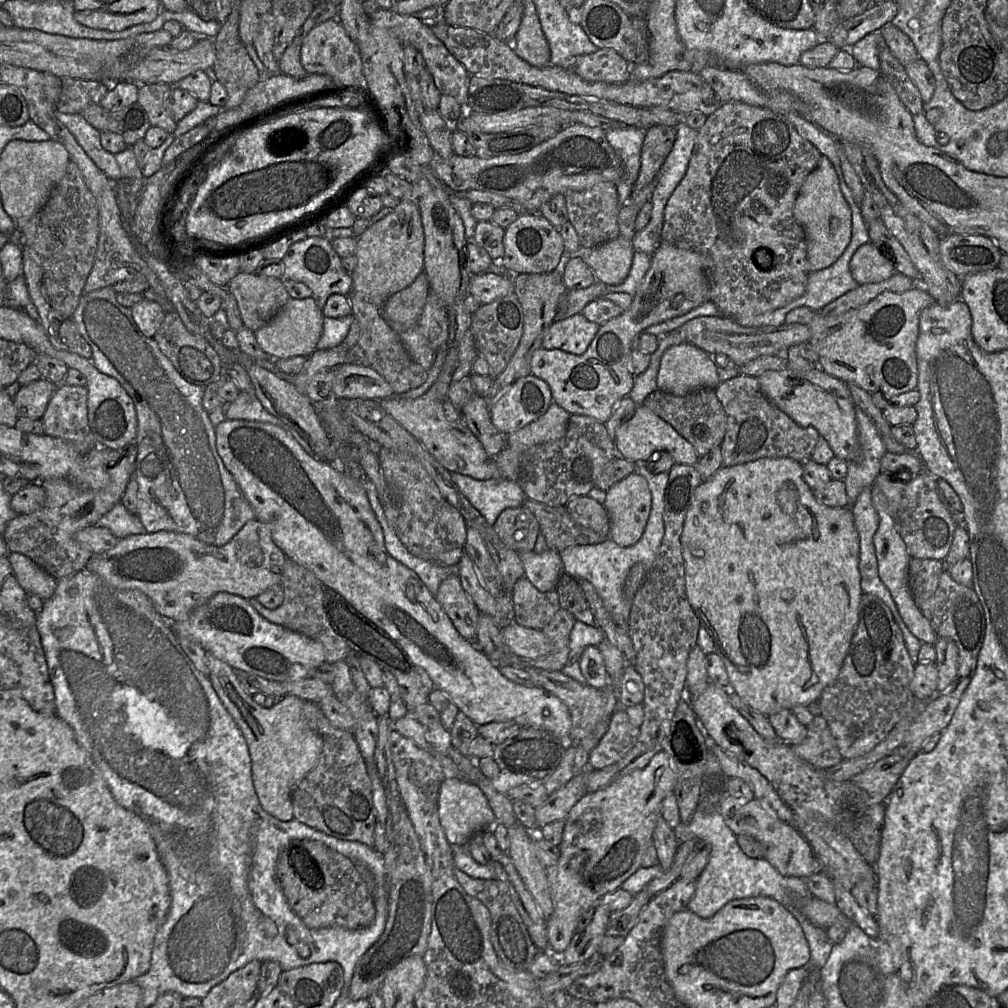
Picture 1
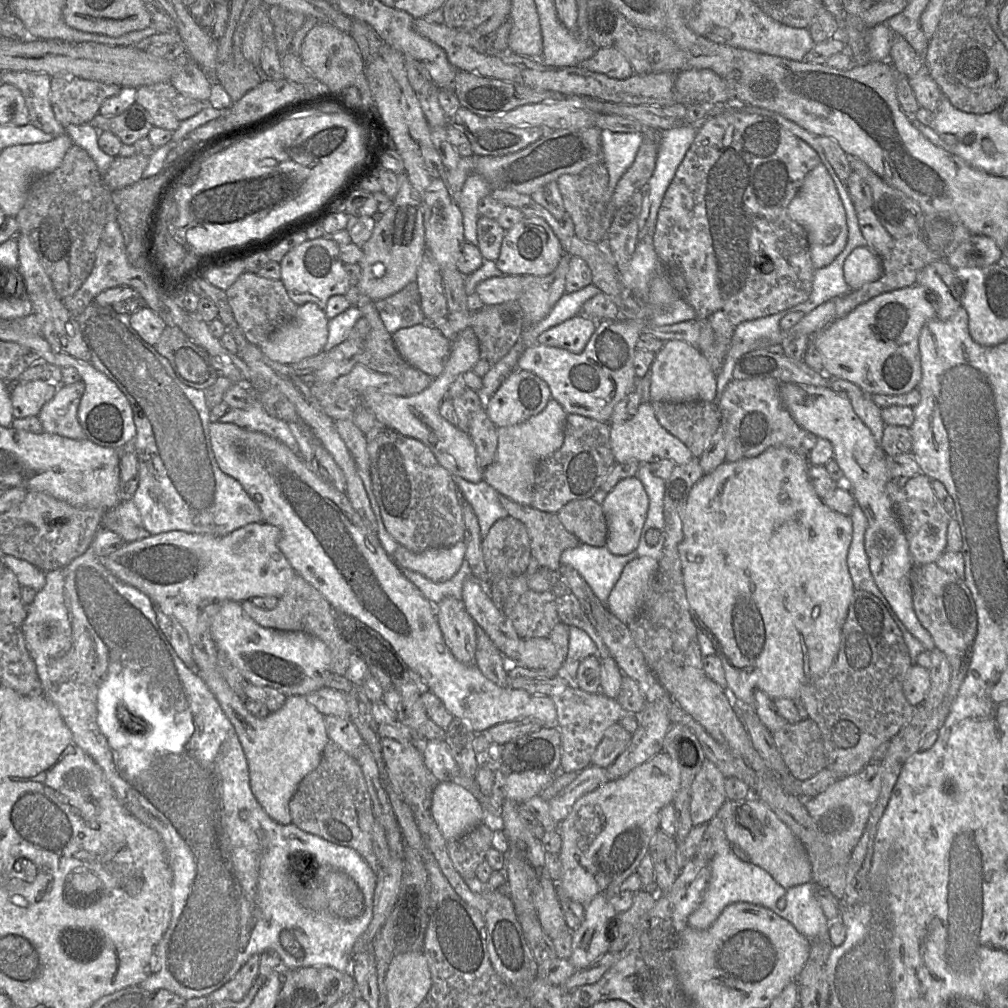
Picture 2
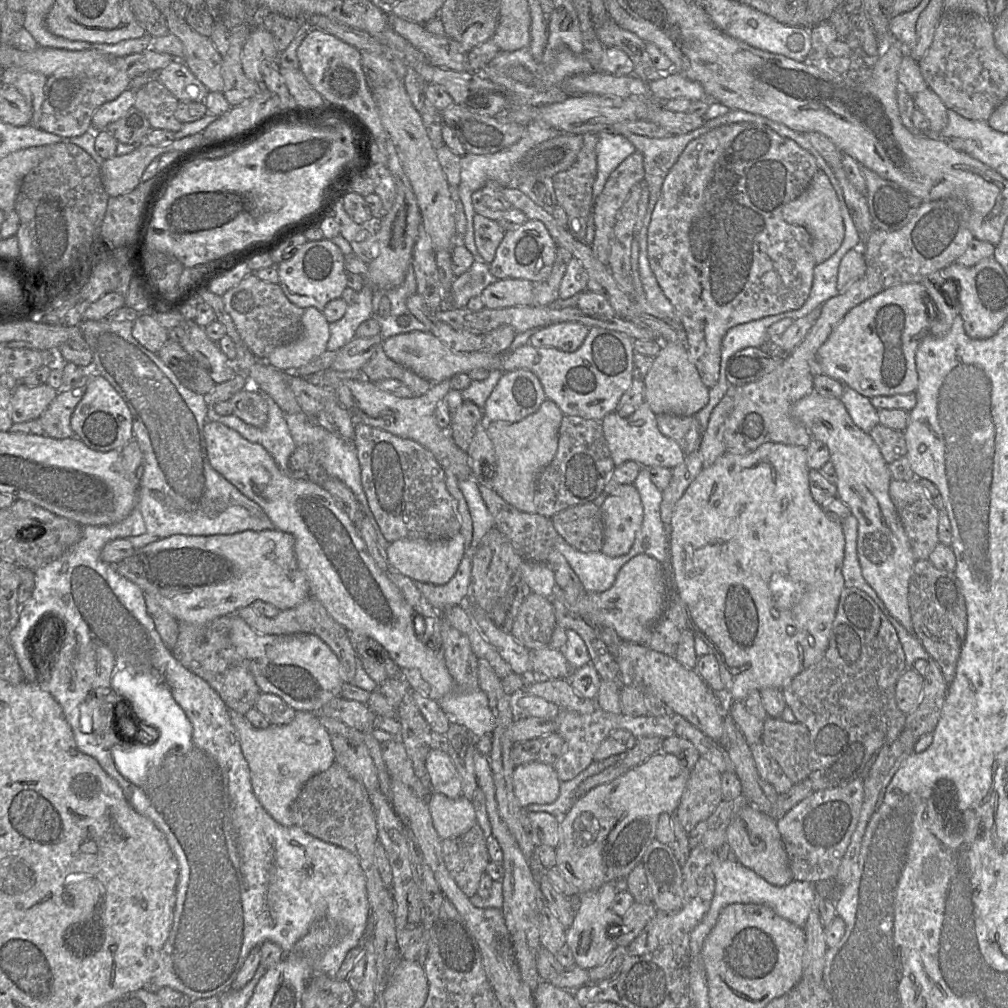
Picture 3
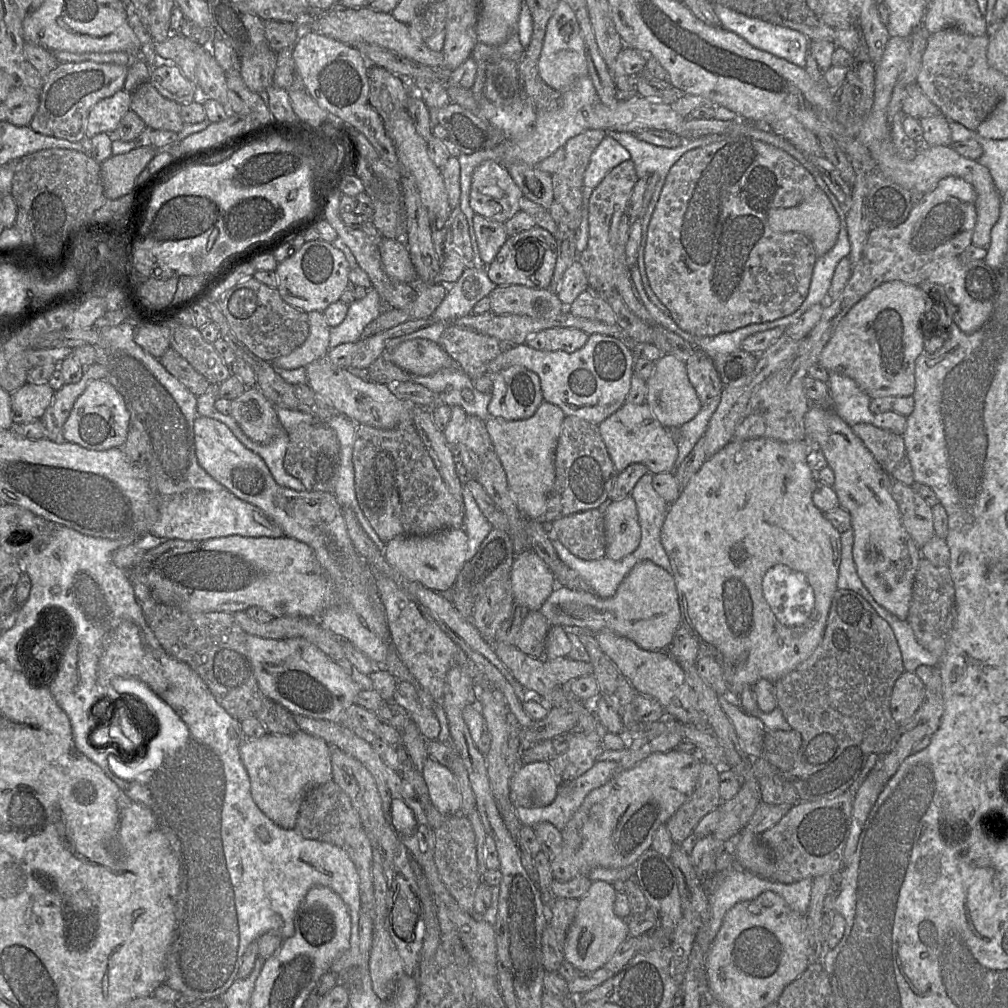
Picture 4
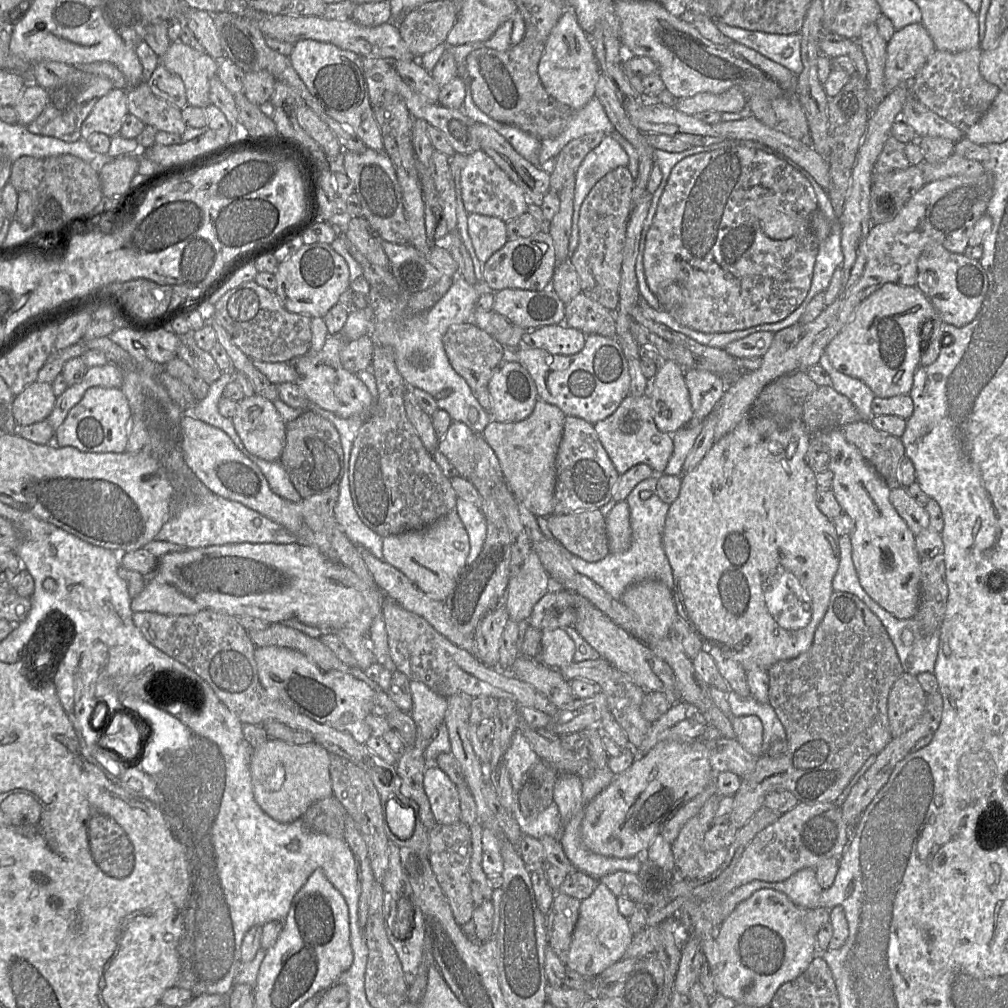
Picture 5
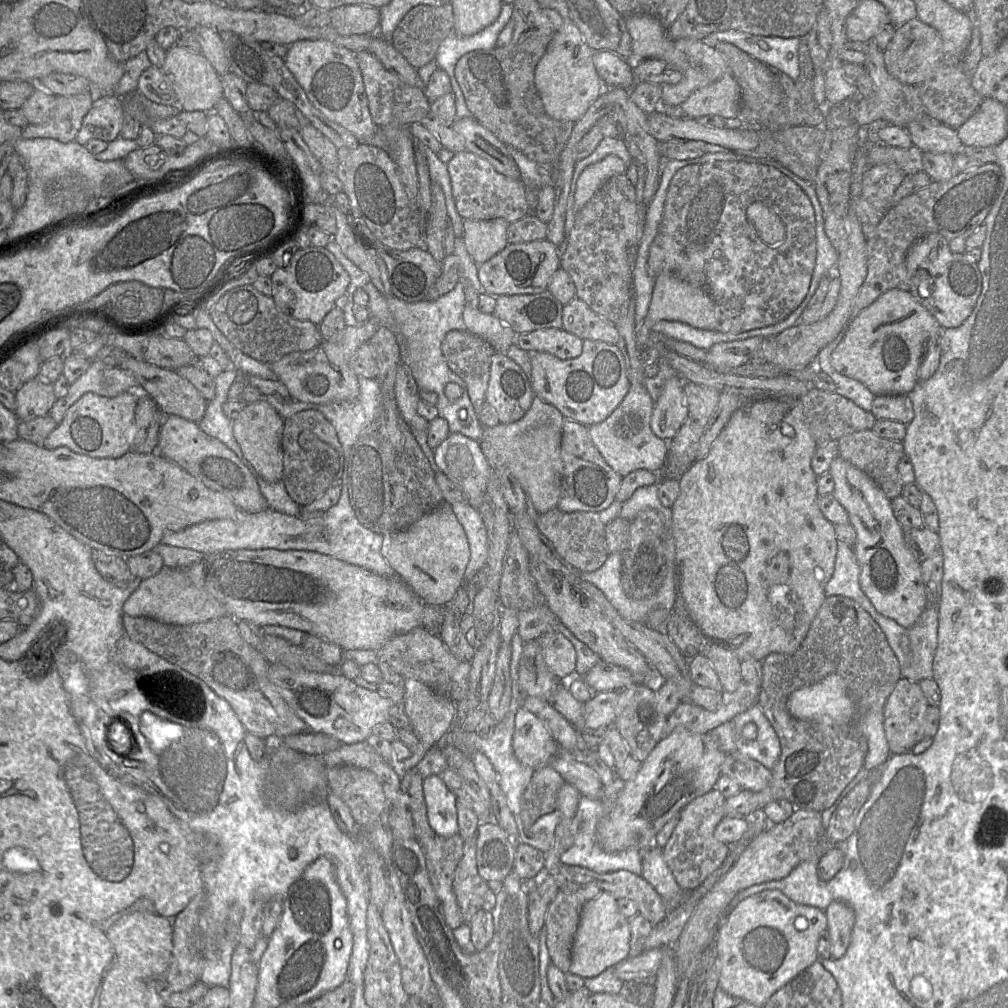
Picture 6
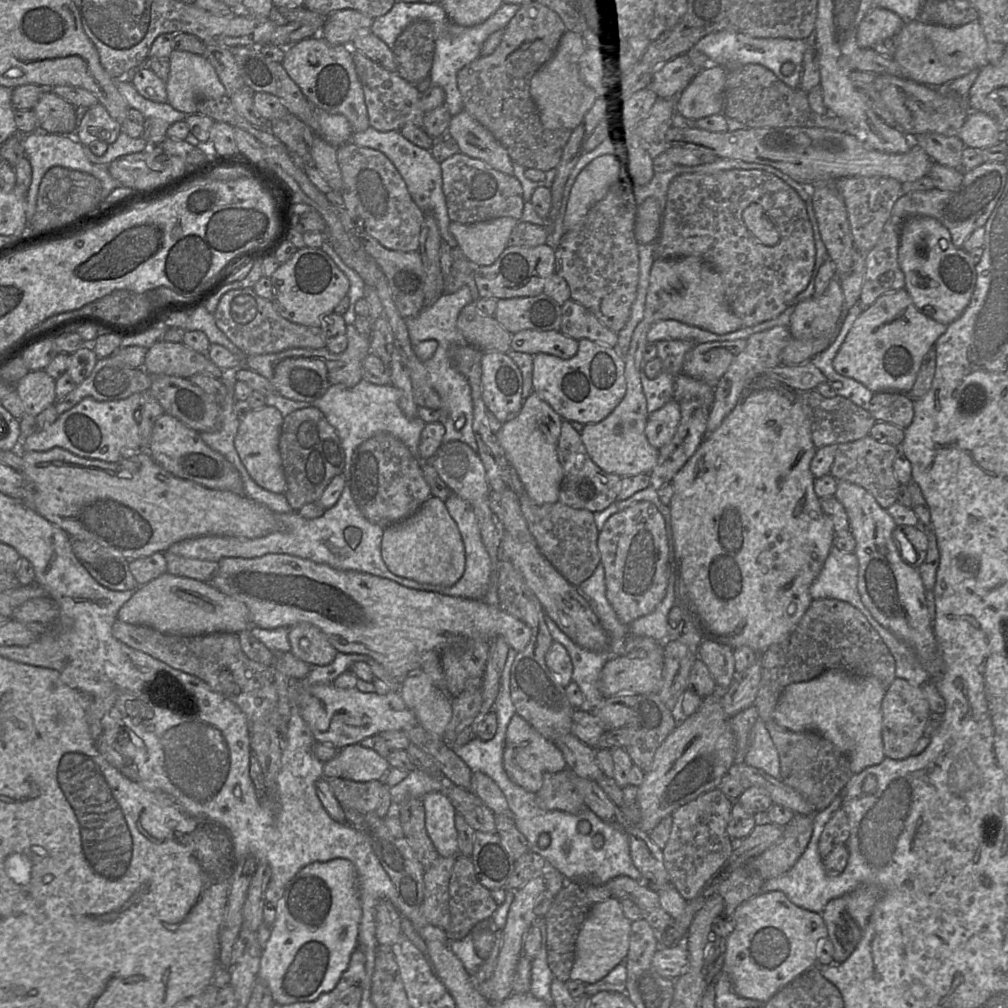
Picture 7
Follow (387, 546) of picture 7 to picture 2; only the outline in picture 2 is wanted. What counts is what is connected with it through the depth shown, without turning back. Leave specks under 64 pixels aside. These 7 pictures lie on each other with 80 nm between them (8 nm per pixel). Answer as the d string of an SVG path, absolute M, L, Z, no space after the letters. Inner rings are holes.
M462 540L453 546L428 549L420 553L400 545L391 558L400 569L419 572L434 582L445 582L457 573L465 553L466 544Z

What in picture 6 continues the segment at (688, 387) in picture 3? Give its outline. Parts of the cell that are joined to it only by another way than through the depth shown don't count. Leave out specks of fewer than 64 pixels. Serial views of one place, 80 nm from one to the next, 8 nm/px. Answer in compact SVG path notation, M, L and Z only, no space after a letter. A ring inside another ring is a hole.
M676 374L665 382L654 402L651 429L657 437L669 441L676 435L687 415L684 380Z

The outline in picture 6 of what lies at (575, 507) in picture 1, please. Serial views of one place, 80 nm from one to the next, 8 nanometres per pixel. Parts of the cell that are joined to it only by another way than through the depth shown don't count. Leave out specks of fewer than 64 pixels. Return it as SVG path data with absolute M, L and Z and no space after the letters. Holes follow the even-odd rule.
M556 507L538 514L535 525L553 544L561 558L578 571L595 571L609 556L606 546L605 524L601 521L599 512L563 512Z

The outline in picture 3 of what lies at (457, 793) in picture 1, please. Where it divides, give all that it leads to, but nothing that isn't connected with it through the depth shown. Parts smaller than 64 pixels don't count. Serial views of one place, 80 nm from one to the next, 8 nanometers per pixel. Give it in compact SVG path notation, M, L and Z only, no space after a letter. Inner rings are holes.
M432 792L427 804L433 826L441 839L460 836L477 824L472 800L463 796L451 799Z

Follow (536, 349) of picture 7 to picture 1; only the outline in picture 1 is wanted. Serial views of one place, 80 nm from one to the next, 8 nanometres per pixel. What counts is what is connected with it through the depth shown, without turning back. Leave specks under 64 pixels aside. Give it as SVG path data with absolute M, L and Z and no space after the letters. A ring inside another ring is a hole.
M582 313L557 319L544 335L542 347L580 355L587 350L599 328L598 323L588 320Z

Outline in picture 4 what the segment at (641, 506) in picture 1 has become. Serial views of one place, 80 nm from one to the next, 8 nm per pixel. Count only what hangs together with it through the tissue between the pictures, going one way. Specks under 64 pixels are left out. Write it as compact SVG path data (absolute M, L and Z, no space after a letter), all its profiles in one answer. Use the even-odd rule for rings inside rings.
M631 495L613 501L603 514L606 556L621 559L639 544L641 529L635 500Z

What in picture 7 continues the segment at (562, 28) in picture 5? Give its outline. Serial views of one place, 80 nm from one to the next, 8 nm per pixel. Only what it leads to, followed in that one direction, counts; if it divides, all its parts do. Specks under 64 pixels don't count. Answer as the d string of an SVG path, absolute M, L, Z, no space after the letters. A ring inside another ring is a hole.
M566 30L552 58L545 63L530 80L530 95L538 109L544 128L574 129L584 114L592 107L598 94L586 86L579 75L579 59L586 49L580 33Z

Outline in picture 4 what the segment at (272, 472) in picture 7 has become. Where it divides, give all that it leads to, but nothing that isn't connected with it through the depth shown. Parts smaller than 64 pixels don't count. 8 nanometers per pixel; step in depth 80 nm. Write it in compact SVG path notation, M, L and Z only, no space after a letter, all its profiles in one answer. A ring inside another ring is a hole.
M257 387L232 401L231 416L254 442L269 443L283 431L275 406Z

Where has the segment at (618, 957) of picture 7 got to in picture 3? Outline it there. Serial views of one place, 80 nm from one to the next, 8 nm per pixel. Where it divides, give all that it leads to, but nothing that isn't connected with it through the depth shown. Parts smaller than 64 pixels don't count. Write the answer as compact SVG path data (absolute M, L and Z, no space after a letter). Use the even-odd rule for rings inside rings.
M606 883L600 888L579 894L579 903L572 925L566 930L566 945L569 947L577 967L590 970L604 963L608 955L617 947L609 930L621 925L622 918L612 911L612 903L617 894L614 883Z

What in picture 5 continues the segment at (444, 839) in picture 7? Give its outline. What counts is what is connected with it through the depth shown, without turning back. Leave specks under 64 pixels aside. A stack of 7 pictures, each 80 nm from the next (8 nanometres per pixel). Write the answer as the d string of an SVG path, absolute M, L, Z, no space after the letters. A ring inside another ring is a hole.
M428 764L424 772L424 789L437 824L450 825L461 821L457 786L436 764Z

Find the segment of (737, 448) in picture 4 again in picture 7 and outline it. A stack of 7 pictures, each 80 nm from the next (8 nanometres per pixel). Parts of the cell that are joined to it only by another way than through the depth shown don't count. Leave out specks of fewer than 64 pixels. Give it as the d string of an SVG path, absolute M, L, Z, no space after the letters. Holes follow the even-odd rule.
M763 374L745 386L733 410L716 430L704 437L695 453L673 477L671 484L674 492L669 507L677 564L675 576L677 602L693 616L695 625L704 638L725 644L732 649L748 646L761 654L772 644L785 640L812 603L810 586L821 572L836 536L832 521L823 512L820 498L814 490L815 477L810 470L810 463L816 450L800 392Z

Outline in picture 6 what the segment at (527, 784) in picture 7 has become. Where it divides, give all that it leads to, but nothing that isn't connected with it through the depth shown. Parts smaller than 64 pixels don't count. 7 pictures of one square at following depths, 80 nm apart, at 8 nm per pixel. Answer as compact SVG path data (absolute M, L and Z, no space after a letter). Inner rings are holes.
M523 707L515 714L512 746L516 758L534 770L548 765L560 747L542 720Z

